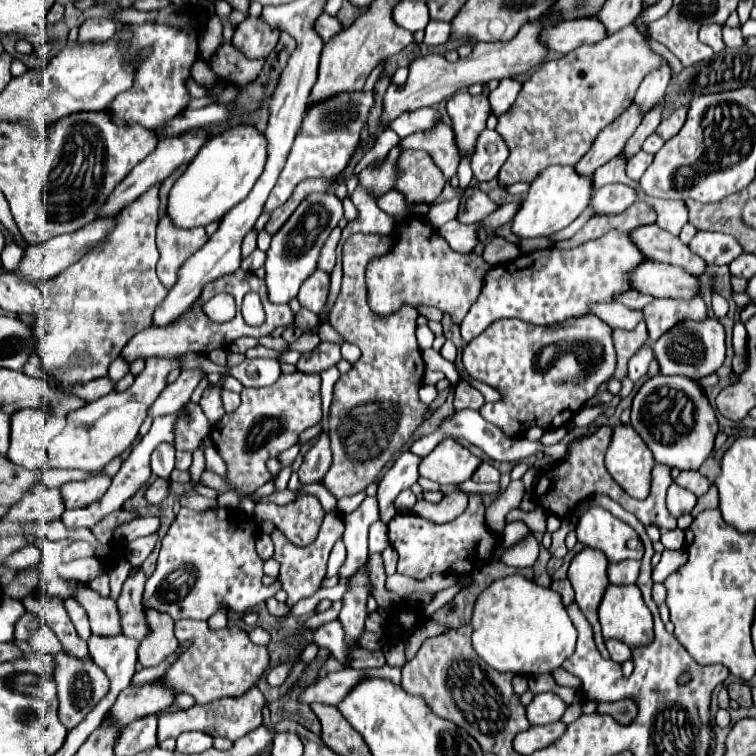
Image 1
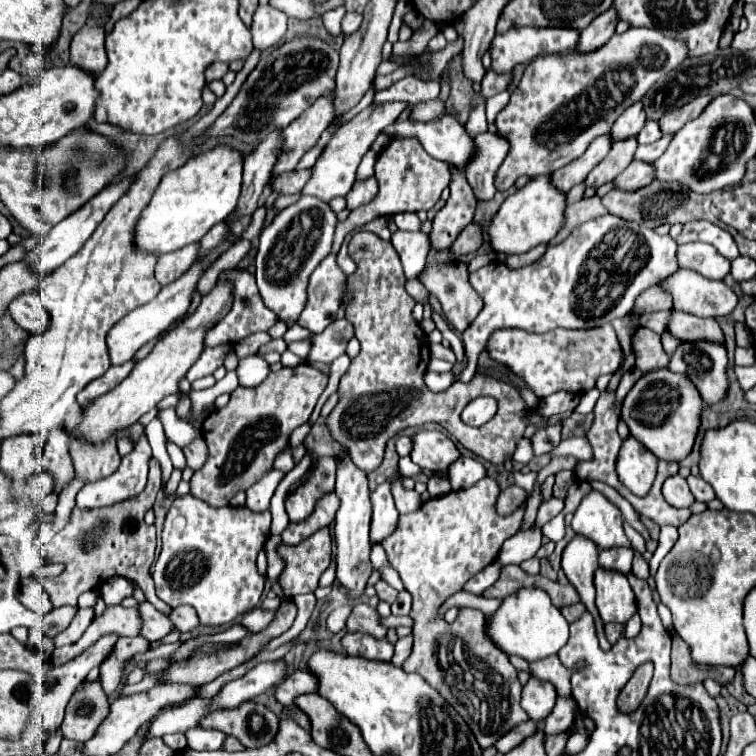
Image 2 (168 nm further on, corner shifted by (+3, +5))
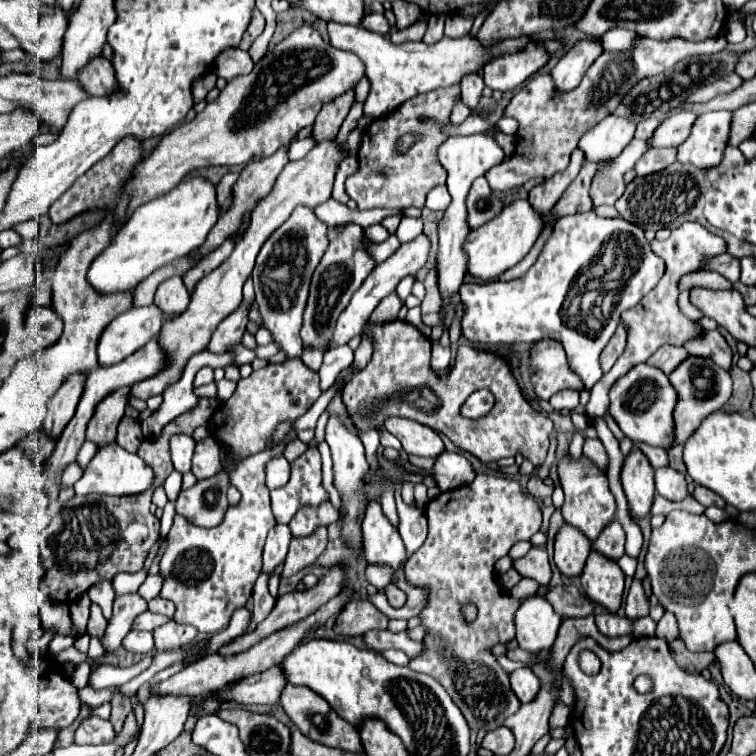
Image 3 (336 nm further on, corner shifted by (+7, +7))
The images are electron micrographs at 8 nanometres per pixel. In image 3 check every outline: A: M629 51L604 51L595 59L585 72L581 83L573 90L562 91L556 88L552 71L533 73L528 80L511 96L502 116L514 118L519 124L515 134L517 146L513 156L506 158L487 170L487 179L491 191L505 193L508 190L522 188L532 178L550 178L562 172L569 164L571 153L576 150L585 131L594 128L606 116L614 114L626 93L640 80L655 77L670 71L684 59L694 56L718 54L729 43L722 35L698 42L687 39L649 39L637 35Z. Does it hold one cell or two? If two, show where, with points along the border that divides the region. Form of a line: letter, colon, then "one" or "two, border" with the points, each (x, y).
A: one

